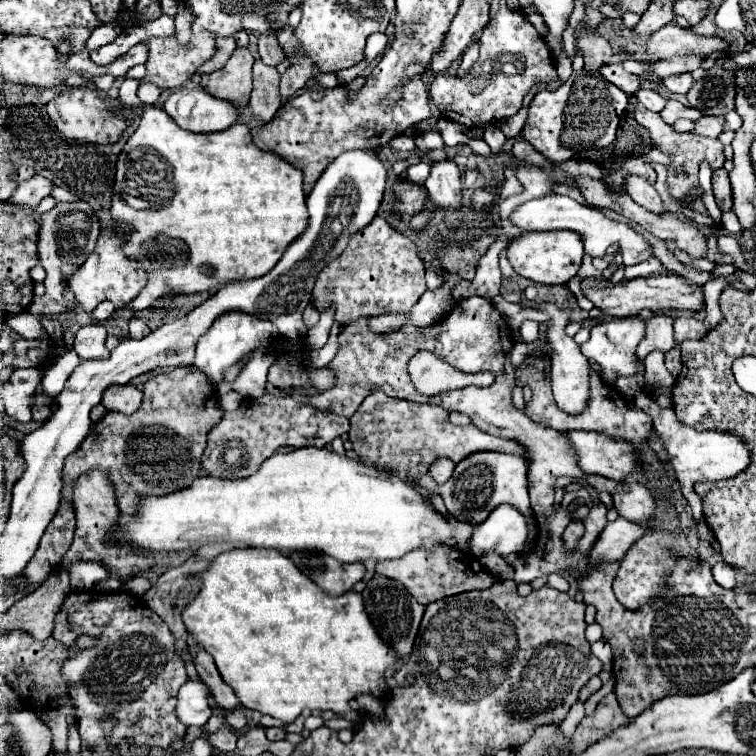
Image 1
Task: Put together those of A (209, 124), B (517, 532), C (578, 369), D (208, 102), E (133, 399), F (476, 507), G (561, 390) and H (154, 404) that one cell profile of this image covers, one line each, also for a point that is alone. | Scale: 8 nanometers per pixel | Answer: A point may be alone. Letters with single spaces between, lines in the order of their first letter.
A D
B
C G
E
F
H

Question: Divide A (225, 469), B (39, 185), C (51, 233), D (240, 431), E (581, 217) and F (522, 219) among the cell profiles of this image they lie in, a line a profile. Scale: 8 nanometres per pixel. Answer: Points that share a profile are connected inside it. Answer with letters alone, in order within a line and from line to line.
A D
B
C
E F

